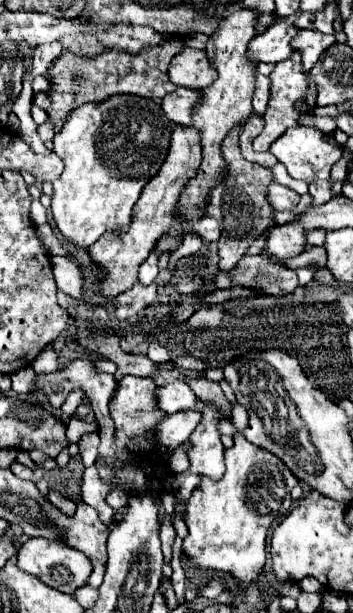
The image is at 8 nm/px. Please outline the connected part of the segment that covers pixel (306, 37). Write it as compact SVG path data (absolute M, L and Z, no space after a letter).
M300 29L300 31L296 33L296 39L292 39L292 49L302 55L304 73L310 73L310 69L316 65L318 57L320 57L332 43L336 43L334 35L324 35L324 33L310 31L310 29Z

